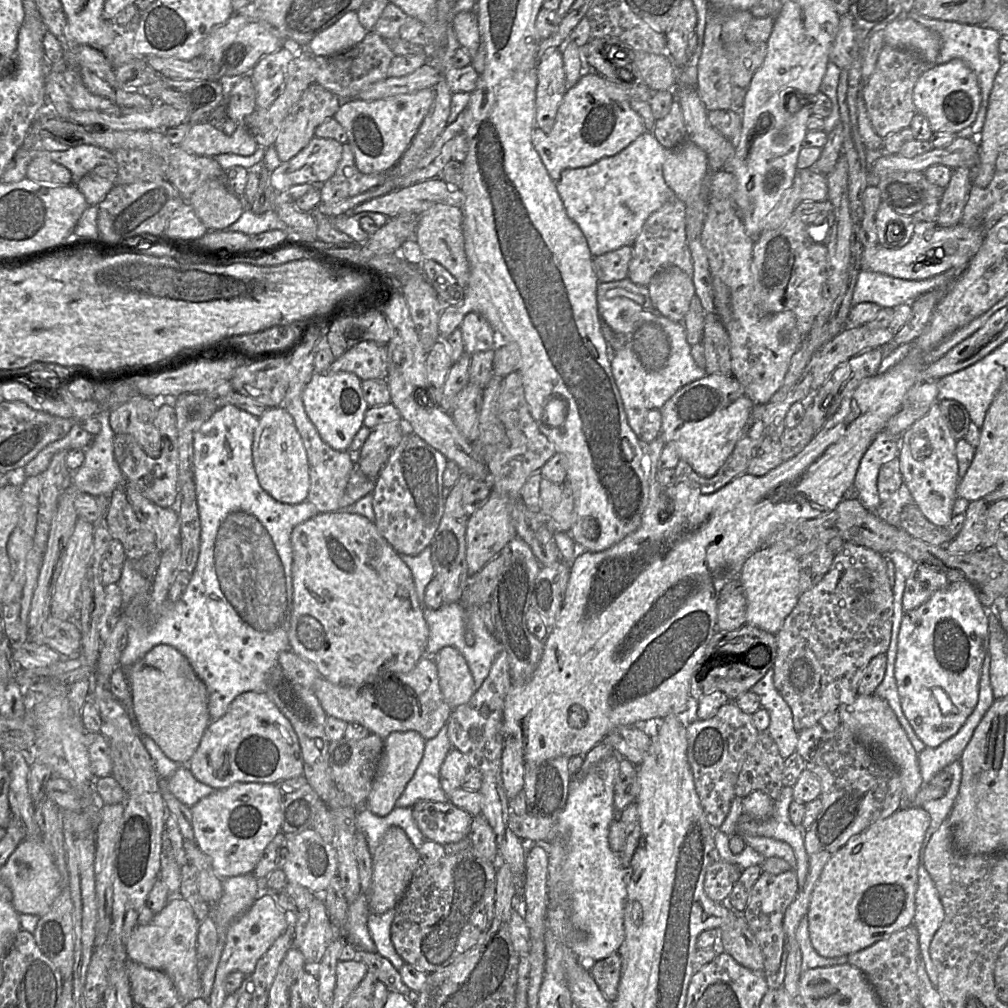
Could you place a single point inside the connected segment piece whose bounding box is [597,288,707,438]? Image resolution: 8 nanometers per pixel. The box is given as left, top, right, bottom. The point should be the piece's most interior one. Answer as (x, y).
(656, 361)

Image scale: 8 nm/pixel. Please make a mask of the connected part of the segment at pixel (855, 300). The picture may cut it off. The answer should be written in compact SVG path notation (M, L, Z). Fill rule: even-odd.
M965 268L948 270L921 280L900 279L862 269L853 291L852 306L873 302L881 308L895 308L904 303L911 303L921 294L934 288L950 288Z

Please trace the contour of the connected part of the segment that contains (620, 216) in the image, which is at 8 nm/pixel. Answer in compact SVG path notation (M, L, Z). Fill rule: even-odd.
M644 131L631 144L619 153L601 158L595 163L580 168L567 168L556 181L557 192L563 202L568 217L582 231L592 257L632 245L638 237L647 218L666 202L674 199L675 192L663 177L663 164L668 149L656 139L652 131Z

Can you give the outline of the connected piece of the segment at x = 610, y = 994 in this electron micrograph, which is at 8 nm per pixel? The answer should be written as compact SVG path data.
M620 954L589 963L589 970L595 982L605 997L613 1002L618 995L618 986L621 978L622 960Z

